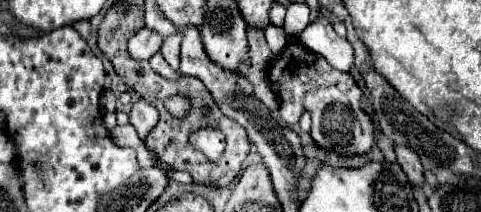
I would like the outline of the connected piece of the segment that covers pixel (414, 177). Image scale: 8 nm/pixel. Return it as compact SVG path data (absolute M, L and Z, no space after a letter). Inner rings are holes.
M394 144L394 152L396 152L398 164L406 172L406 176L412 182L416 182L416 184L422 186L424 184L424 176L422 176L422 164L420 164L418 154L412 148L408 148L408 146L396 146L396 144Z

